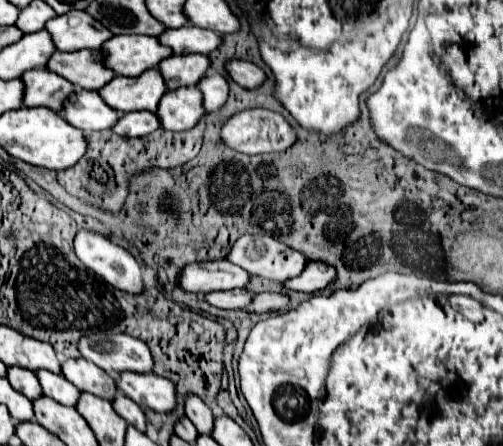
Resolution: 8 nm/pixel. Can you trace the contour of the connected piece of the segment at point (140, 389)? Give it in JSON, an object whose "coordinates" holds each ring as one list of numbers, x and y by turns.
{"coordinates":[[123,372,117,388,123,390,139,406,149,406,159,414,167,414,177,408,175,384,159,374]]}

